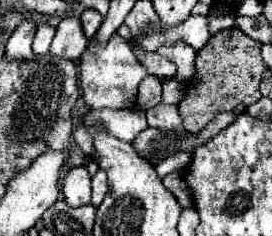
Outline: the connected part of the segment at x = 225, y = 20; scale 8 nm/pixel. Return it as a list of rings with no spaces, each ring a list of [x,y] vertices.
[[[208,16],[208,30],[210,34],[216,34],[220,30],[234,28],[236,18],[234,16]]]

